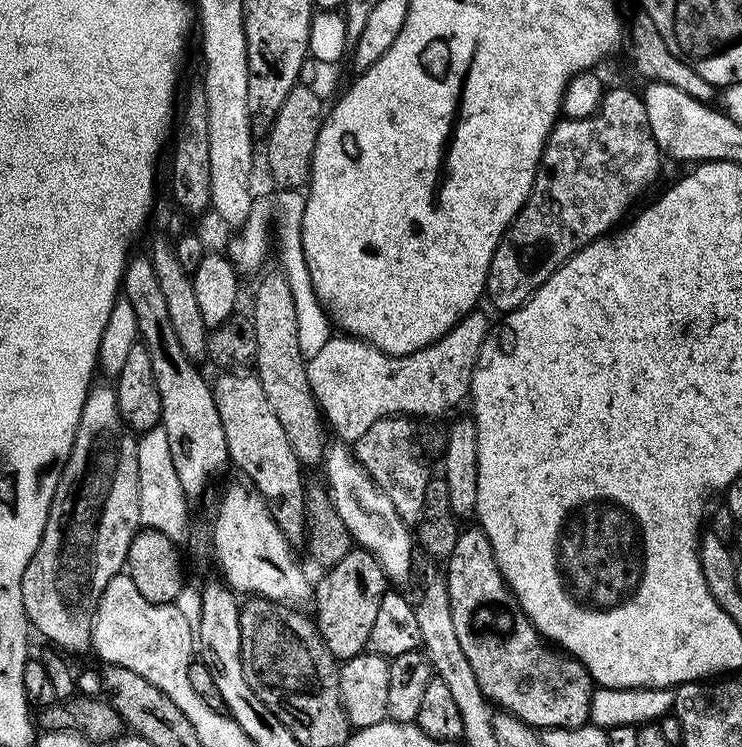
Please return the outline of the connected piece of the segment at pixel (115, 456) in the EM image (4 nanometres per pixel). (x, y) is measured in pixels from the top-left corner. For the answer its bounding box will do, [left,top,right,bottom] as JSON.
[22,387,142,656]

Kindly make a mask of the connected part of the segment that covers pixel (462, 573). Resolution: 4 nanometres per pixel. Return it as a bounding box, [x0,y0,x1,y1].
[443,526,594,730]

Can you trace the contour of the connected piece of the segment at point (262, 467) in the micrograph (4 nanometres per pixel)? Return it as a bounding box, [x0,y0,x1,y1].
[212,370,306,541]

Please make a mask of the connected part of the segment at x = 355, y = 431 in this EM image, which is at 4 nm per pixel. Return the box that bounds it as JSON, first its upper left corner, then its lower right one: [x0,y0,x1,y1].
[305,308,490,444]

